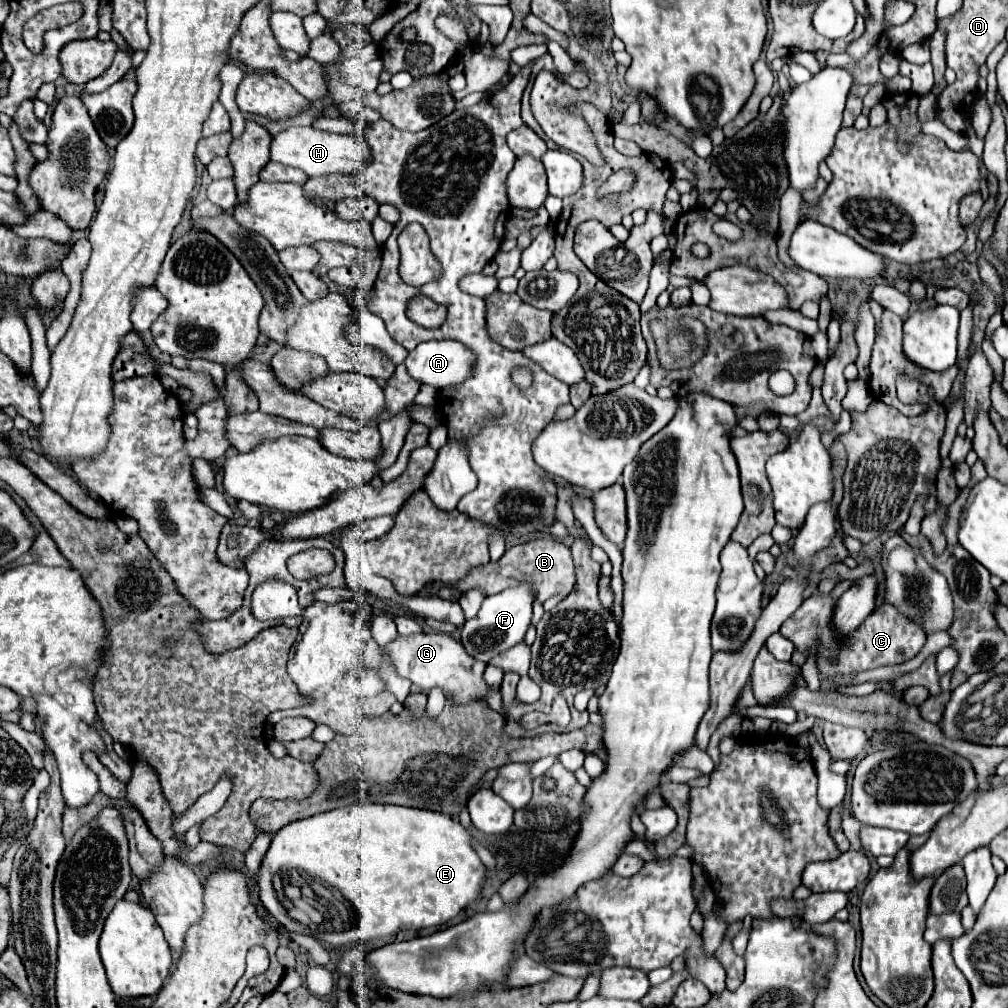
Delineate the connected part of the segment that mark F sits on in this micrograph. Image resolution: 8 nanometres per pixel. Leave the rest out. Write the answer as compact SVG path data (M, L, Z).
M521 581L515 587L509 587L497 595L487 597L483 601L477 617L465 621L463 631L461 631L461 643L469 651L469 655L473 655L475 659L479 659L483 663L489 663L489 659L493 659L495 655L521 643L531 625L535 595L537 593L533 591L533 583Z

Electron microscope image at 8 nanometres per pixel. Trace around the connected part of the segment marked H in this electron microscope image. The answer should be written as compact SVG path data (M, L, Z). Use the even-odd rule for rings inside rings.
M289 127L273 137L271 161L297 167L307 175L331 175L331 173L355 173L371 161L369 145L355 135L335 135L313 127Z

